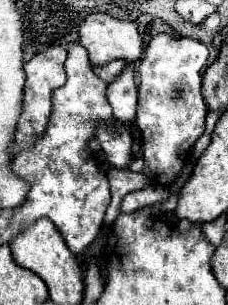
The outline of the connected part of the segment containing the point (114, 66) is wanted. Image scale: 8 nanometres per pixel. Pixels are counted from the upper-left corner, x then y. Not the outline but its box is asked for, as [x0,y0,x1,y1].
[94,60,126,82]

